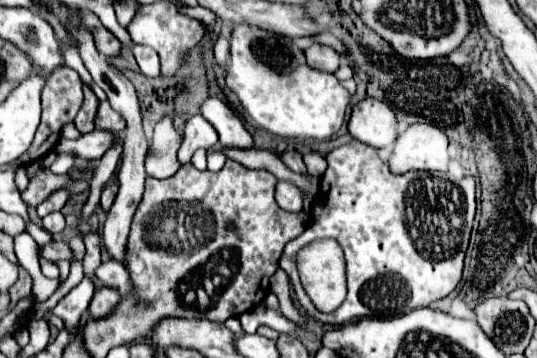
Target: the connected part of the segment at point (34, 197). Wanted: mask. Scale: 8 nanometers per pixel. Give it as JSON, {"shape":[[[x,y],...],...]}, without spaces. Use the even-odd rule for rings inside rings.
{"shape":[[[41,168],[41,172],[37,172],[37,176],[29,182],[29,186],[21,194],[21,198],[23,198],[23,202],[27,206],[37,206],[51,192],[55,192],[59,188],[67,188],[71,194],[79,194],[79,192],[87,192],[89,184],[87,182],[71,182],[69,176],[57,176],[57,174],[49,172],[49,170]]]}

